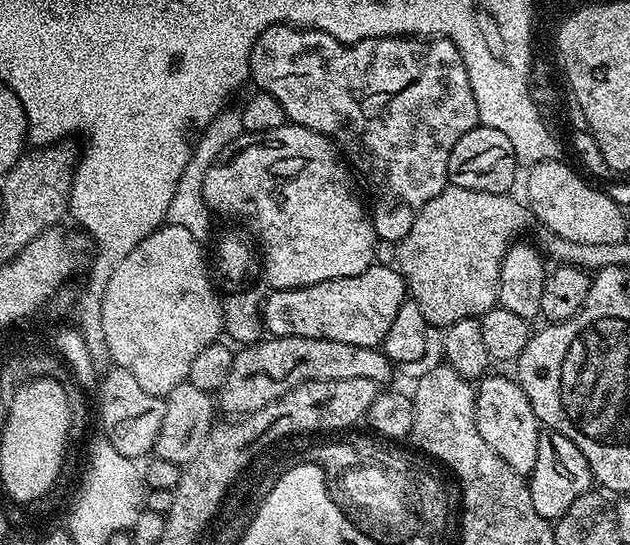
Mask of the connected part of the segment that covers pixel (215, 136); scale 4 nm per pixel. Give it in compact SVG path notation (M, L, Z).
M231 107L224 108L222 113L216 115L209 123L209 127L198 134L197 140L191 150L189 163L185 163L185 171L181 171L181 179L177 179L177 187L173 191L173 203L169 203L167 212L167 221L177 227L185 227L189 235L200 243L207 243L211 237L211 220L213 214L207 208L203 188L205 187L205 174L208 173L209 167L224 153L239 137L244 136L243 114L231 110Z

